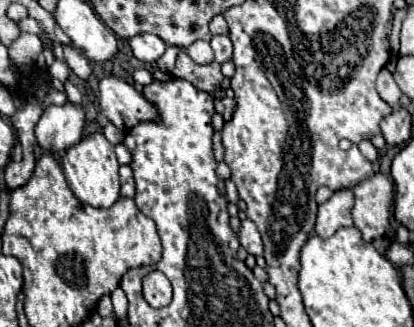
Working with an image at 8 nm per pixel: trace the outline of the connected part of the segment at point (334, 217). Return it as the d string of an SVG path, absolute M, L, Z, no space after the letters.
M337 190L337 192L333 192L333 196L327 202L319 204L315 232L321 238L329 238L339 228L353 226L351 208L353 208L353 192L351 190Z

